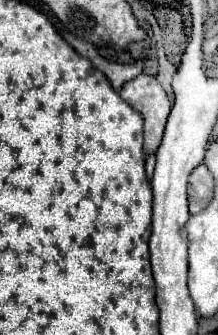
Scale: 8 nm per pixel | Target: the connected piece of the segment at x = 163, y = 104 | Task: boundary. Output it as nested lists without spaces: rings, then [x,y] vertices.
[[[141,73],[123,85],[119,95],[145,119],[145,153],[155,151],[161,143],[163,129],[171,111],[171,101],[161,83],[157,77]]]

